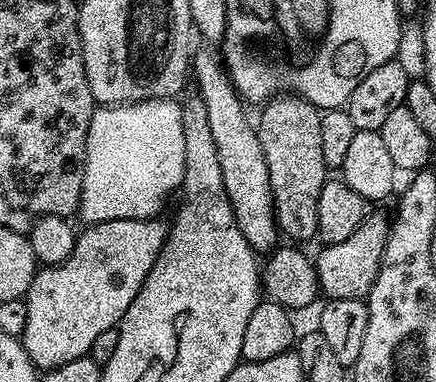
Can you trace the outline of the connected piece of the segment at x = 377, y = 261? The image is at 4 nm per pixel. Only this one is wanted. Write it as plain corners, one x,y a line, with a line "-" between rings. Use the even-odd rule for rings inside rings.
379,210
372,211
371,215
365,218
365,222
361,222
361,226
353,230
352,236
345,238
345,242
326,245
322,249
324,252
314,257
319,291
327,300
361,300
371,293
377,270
381,266
381,254
385,254
388,227
388,217
383,217

